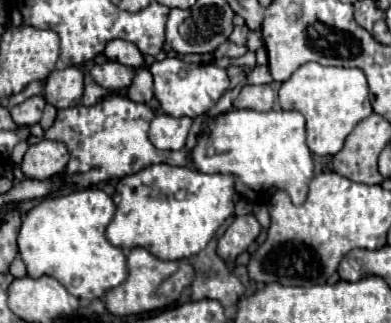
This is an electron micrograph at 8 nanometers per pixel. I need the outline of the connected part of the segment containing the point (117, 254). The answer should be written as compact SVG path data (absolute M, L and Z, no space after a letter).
M85 188L71 194L49 196L31 208L17 238L19 254L27 266L27 274L39 278L43 274L57 278L69 294L95 300L107 290L119 286L127 278L127 258L121 248L105 238L105 228L113 220L115 204L99 188Z

